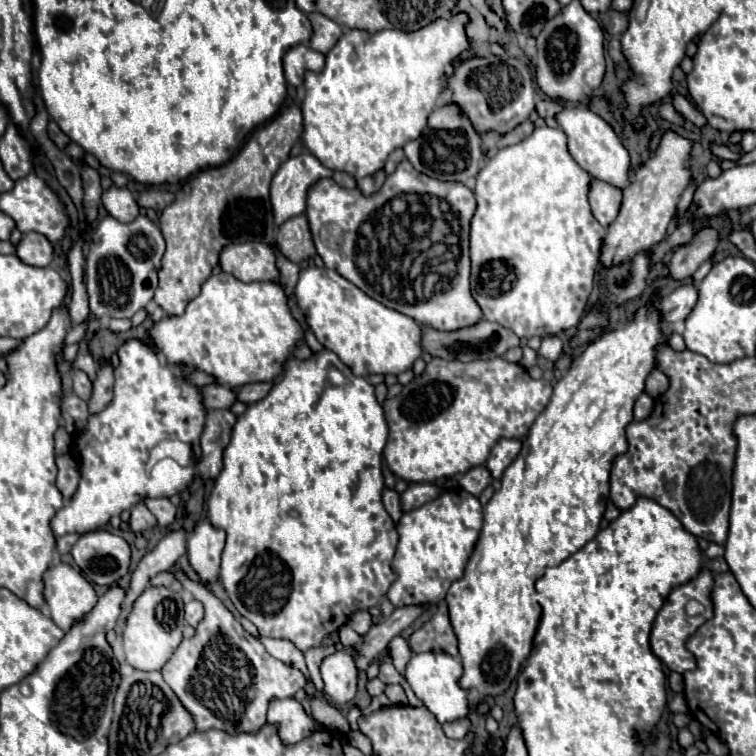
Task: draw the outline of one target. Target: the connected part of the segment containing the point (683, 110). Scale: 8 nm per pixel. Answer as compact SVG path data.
M674 93L672 97L670 97L670 101L672 101L672 105L674 105L674 109L684 117L684 119L688 119L688 121L692 121L696 127L702 127L704 123L706 123L706 119L704 119L704 115L684 97L684 95L678 95L678 93Z

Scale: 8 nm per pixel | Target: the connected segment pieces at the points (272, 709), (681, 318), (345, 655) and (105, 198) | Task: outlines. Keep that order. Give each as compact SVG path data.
M274 699L268 707L268 723L278 727L284 745L298 743L314 733L314 719L308 717L296 699Z
M680 285L674 293L662 297L662 329L666 334L684 333L686 317L690 315L692 307L696 307L696 299L698 295L694 285Z
M352 647L328 655L320 665L324 693L334 705L348 705L356 695L358 669L352 659Z
M112 185L110 189L106 189L102 193L102 205L112 217L116 217L122 223L130 223L138 217L138 203L126 187Z

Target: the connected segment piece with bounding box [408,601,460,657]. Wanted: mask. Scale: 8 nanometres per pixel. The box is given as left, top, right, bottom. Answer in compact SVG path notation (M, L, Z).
M444 601L438 603L432 617L410 635L408 643L414 653L422 653L422 651L430 651L430 649L438 647L438 649L444 649L446 653L450 653L452 657L460 655L458 653L458 639L456 639L454 627L450 623L448 607Z

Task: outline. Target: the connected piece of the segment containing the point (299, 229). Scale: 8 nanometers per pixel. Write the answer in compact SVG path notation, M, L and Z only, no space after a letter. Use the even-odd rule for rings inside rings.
M298 215L288 219L278 227L276 245L282 255L286 255L294 263L302 263L316 255L316 247L312 243L312 233L308 227L308 217Z

